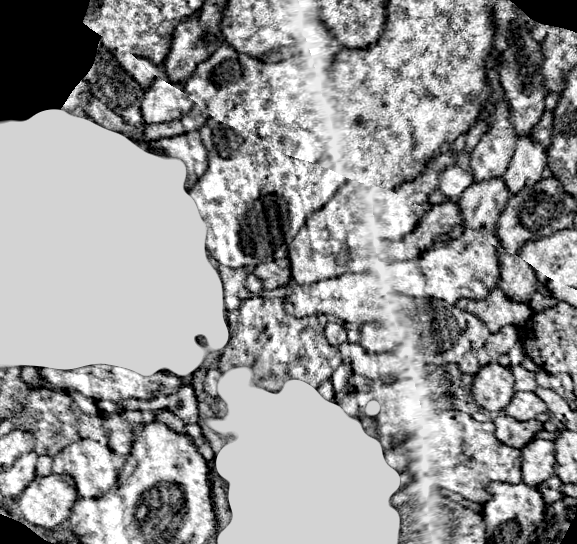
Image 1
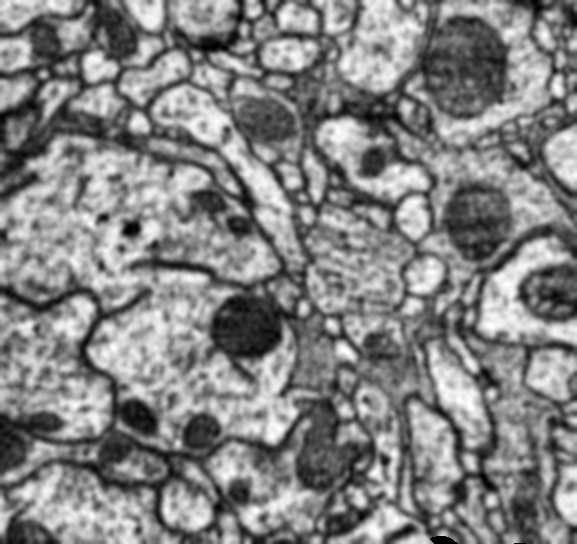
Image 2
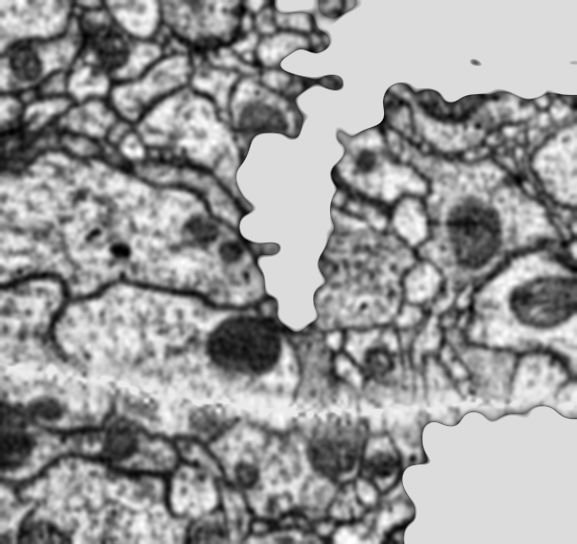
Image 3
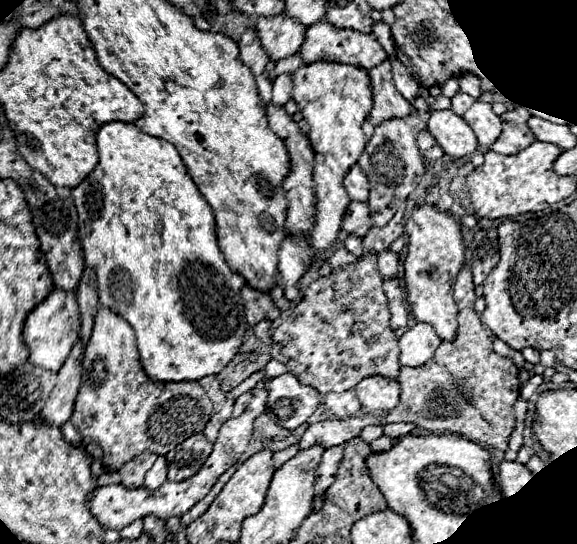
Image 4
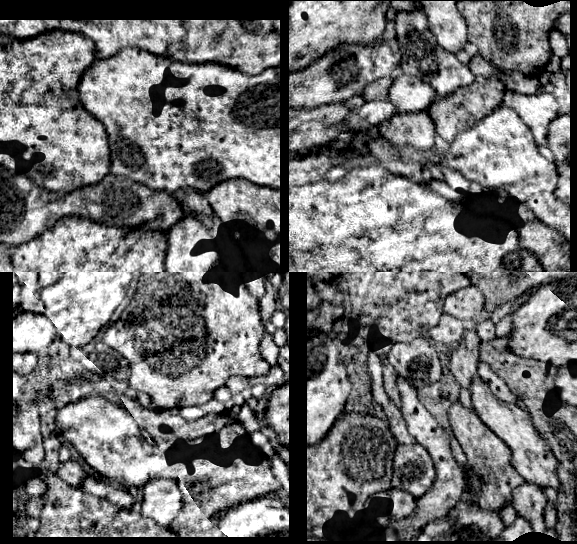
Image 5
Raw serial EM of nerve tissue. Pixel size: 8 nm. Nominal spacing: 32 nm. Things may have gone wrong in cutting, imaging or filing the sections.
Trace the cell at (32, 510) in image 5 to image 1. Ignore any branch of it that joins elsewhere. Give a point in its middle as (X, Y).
(335, 334)

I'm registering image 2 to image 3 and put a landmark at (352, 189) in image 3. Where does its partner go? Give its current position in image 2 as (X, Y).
(358, 191)

